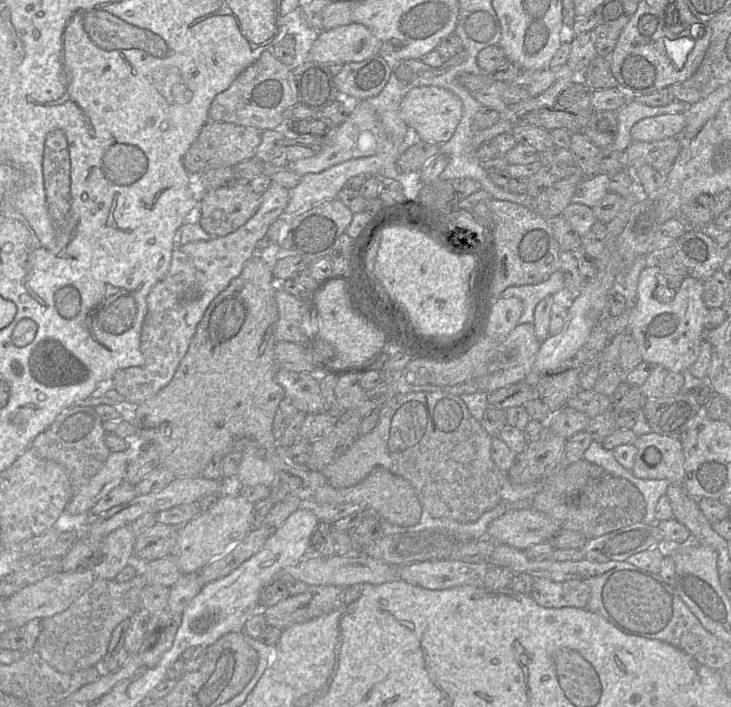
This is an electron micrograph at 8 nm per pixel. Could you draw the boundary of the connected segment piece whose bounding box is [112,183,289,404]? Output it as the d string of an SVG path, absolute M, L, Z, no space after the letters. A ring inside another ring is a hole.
M271 183L262 194L256 213L236 231L212 237L208 241L190 242L174 249L167 274L153 286L147 296L147 312L140 342L145 362L141 366L118 370L112 378L113 388L126 401L141 404L172 380L208 306L231 280L240 275L244 264L257 253L258 241L265 236L269 226L284 215L288 200L289 190Z

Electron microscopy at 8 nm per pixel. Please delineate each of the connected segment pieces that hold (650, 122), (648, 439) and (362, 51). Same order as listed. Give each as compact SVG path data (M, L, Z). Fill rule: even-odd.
M683 113L661 114L636 122L630 130L630 136L632 141L658 141L668 137L679 137L684 127Z
M650 432L638 437L637 454L631 470L639 479L666 479L670 484L683 486L684 454L681 438Z
M350 23L321 31L311 46L308 61L338 68L380 56L380 42L364 25Z

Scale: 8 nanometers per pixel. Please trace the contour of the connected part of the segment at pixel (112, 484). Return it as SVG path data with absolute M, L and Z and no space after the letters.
M128 448L121 452L110 452L98 473L75 492L65 511L70 515L90 512L100 499L124 482L128 463Z

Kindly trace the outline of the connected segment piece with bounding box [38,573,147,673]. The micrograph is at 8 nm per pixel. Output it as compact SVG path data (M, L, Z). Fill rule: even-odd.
M141 573L125 583L96 579L68 609L42 619L38 653L50 666L62 673L99 666L107 654L114 629L140 608L140 594L146 585Z

